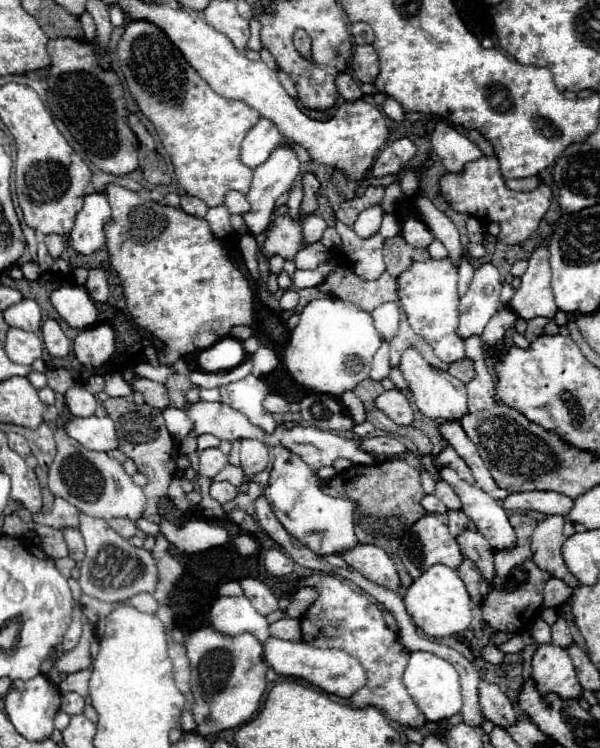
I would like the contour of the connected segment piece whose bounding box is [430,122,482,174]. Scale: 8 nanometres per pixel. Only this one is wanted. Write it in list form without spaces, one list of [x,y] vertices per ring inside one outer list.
[[[446,122],[436,124],[434,132],[430,134],[430,144],[436,156],[442,160],[444,168],[454,174],[462,172],[468,162],[482,158],[480,148]]]

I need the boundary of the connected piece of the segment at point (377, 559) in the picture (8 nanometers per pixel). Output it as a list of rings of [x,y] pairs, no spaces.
[[[358,544],[350,552],[344,552],[342,558],[346,560],[348,566],[358,570],[364,578],[384,588],[390,588],[394,592],[400,592],[400,578],[394,568],[394,562],[382,548],[372,544]]]

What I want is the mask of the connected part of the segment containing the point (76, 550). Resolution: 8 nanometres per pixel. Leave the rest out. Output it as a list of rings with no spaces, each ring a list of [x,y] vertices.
[[[62,528],[62,534],[64,534],[64,540],[68,544],[70,558],[76,564],[80,564],[84,560],[84,540],[80,536],[80,530],[78,528]]]

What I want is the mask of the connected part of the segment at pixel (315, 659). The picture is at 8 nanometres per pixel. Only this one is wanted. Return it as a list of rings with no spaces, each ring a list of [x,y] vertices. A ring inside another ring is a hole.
[[[268,638],[264,642],[264,662],[274,668],[276,674],[280,676],[292,676],[292,678],[302,678],[320,690],[328,694],[336,694],[342,698],[350,698],[358,688],[366,684],[366,672],[362,664],[346,654],[344,650],[324,650],[310,646],[306,642],[290,642],[290,640],[280,640],[280,638]]]

